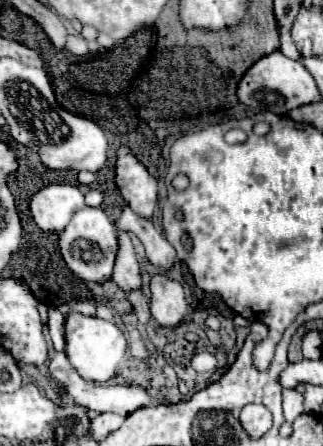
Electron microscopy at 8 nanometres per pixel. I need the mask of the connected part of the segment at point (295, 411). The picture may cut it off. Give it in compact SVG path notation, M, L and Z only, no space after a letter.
M283 389L283 413L287 421L297 419L303 413L303 395L297 389Z

